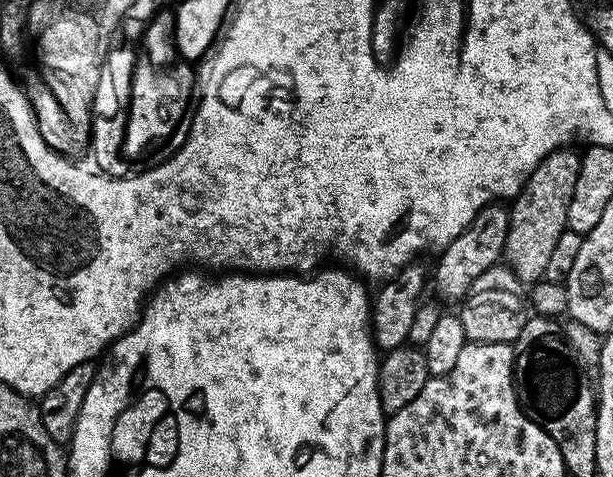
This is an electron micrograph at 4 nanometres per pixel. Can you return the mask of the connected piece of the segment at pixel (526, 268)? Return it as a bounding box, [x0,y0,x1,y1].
[502,146,580,286]

